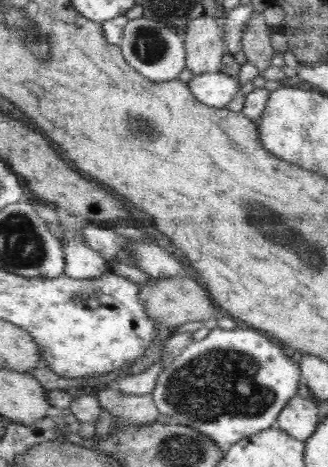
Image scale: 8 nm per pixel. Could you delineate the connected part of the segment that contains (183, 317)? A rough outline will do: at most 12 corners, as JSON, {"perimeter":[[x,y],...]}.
{"perimeter":[[193,277],[139,286],[144,310],[174,328],[219,311]]}

